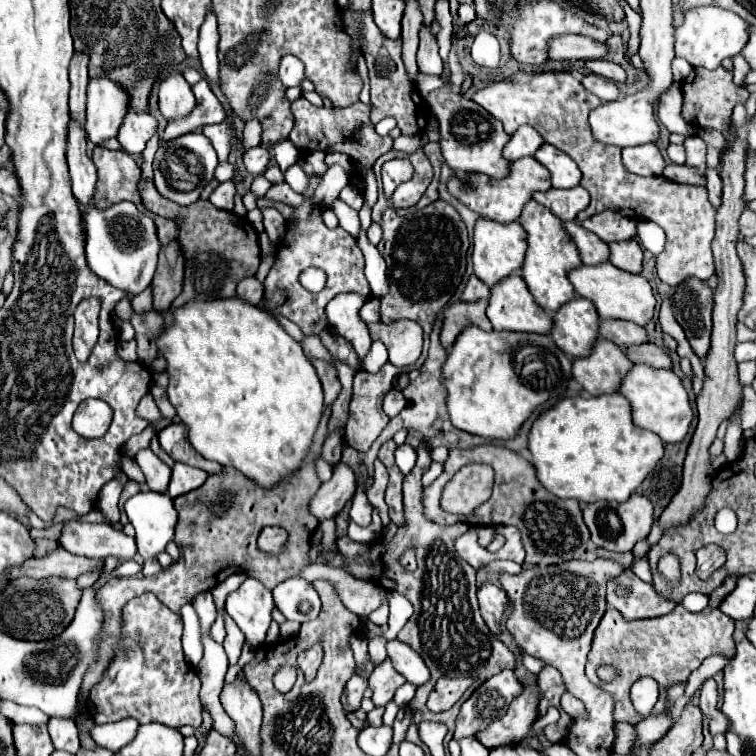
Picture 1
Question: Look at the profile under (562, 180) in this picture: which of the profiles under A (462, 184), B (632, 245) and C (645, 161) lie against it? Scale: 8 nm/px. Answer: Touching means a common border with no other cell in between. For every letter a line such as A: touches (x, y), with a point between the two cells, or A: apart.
A: touches (544, 168)
B: apart
C: apart

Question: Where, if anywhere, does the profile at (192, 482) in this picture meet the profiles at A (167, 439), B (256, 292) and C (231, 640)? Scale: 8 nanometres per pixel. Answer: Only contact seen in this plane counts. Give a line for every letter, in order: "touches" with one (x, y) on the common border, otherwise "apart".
A: touches (192, 465)
B: apart
C: apart

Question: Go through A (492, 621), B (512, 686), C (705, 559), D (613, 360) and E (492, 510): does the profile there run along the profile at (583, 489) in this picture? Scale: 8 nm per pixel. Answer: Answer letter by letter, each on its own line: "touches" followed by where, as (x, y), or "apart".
A: apart
B: apart
C: apart
D: touches (602, 394)
E: touches (546, 488)

